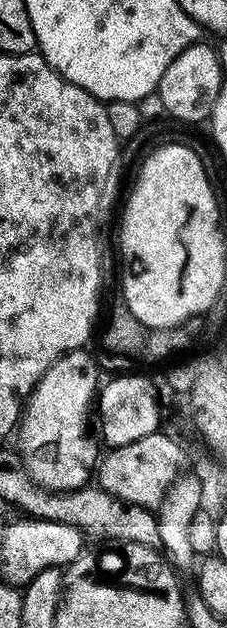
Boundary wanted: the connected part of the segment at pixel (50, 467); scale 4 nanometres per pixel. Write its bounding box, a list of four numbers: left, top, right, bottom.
[16,350,100,493]

